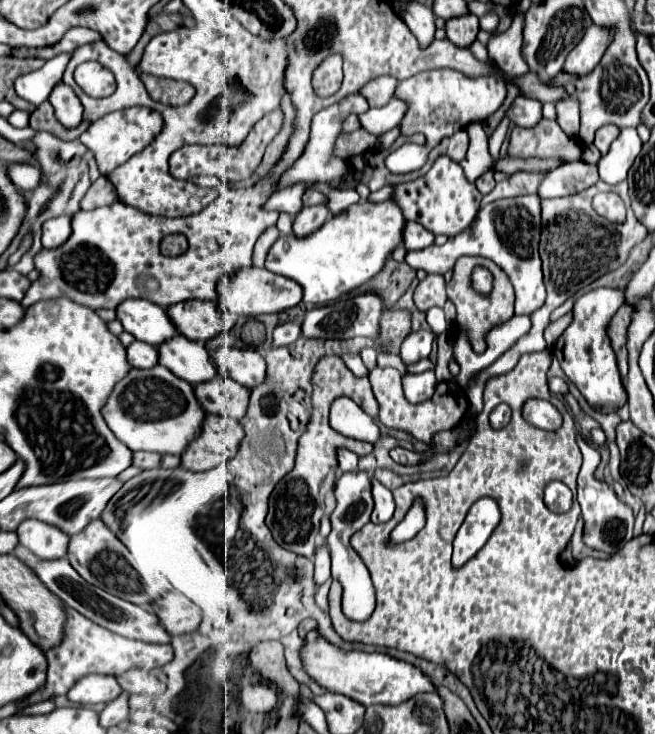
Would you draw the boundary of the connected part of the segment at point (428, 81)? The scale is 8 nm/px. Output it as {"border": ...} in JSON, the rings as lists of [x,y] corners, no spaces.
{"border":[[[431,69],[425,73],[417,73],[409,79],[399,81],[395,89],[395,97],[407,103],[407,113],[399,123],[401,135],[423,133],[427,137],[423,153],[429,153],[437,143],[441,143],[443,137],[453,135],[453,131],[465,129],[471,123],[483,123],[501,107],[505,95],[505,83],[497,73],[479,77],[467,77],[455,69]]]}

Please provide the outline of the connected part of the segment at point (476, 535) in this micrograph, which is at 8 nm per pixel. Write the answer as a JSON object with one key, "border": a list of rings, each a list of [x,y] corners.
{"border":[[[479,499],[465,517],[453,541],[453,565],[465,565],[489,539],[499,523],[499,509],[493,499]]]}

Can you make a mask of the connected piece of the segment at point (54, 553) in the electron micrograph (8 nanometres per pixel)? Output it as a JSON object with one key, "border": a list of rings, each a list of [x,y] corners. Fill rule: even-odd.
{"border":[[[25,519],[25,523],[17,527],[17,537],[19,543],[33,551],[39,559],[61,559],[67,555],[69,535],[49,523]]]}

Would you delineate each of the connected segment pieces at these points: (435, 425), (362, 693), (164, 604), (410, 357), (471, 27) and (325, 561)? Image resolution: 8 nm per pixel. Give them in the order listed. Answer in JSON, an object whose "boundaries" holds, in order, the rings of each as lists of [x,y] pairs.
{"boundaries":[[[[375,367],[371,373],[369,373],[369,379],[371,379],[371,387],[373,387],[373,393],[375,393],[375,399],[379,403],[379,415],[377,415],[377,421],[389,429],[399,429],[399,431],[405,431],[409,433],[413,439],[421,441],[421,443],[429,444],[435,435],[439,431],[445,431],[453,429],[454,426],[458,426],[467,411],[465,407],[465,391],[457,385],[457,383],[439,383],[437,389],[435,389],[435,395],[425,403],[421,405],[411,405],[405,395],[403,395],[403,389],[401,389],[401,373],[393,367]]],[[[309,631],[305,637],[305,645],[301,649],[303,671],[323,689],[331,693],[341,693],[359,701],[363,705],[397,705],[409,699],[409,695],[435,691],[431,679],[411,663],[399,661],[387,653],[365,653],[365,651],[343,651],[333,645],[317,631]]],[[[165,593],[161,599],[151,603],[151,611],[169,635],[191,633],[201,623],[199,609],[187,597],[177,593]]],[[[415,331],[407,335],[401,343],[401,359],[405,365],[417,363],[419,359],[429,357],[435,333],[433,331]]],[[[461,15],[453,17],[445,23],[447,39],[453,41],[457,47],[469,47],[479,33],[479,19],[475,15]]],[[[319,545],[315,549],[315,579],[317,583],[325,583],[329,579],[329,549],[325,545]]]]}

